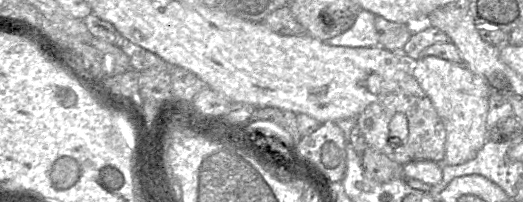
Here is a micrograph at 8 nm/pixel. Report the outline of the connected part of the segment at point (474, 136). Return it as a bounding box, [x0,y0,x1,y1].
[411,56,490,165]

